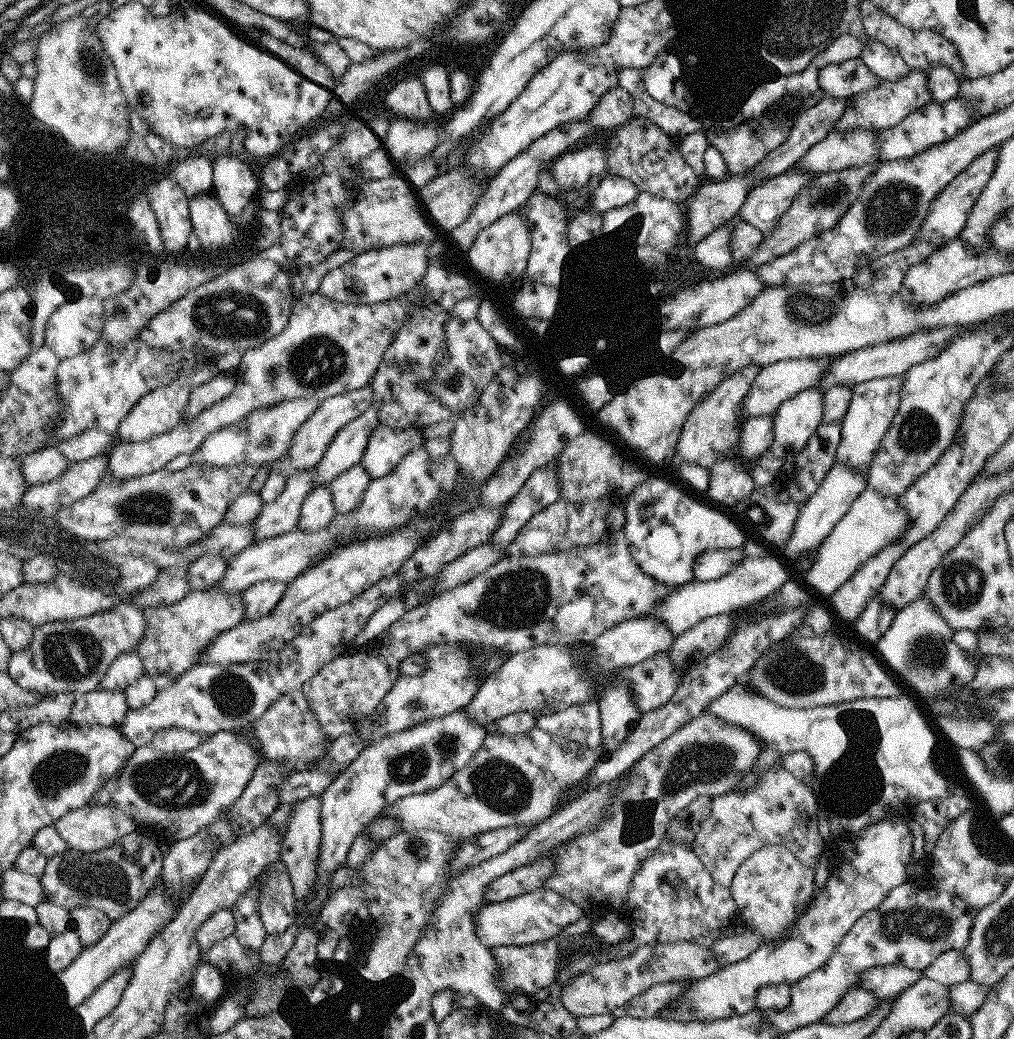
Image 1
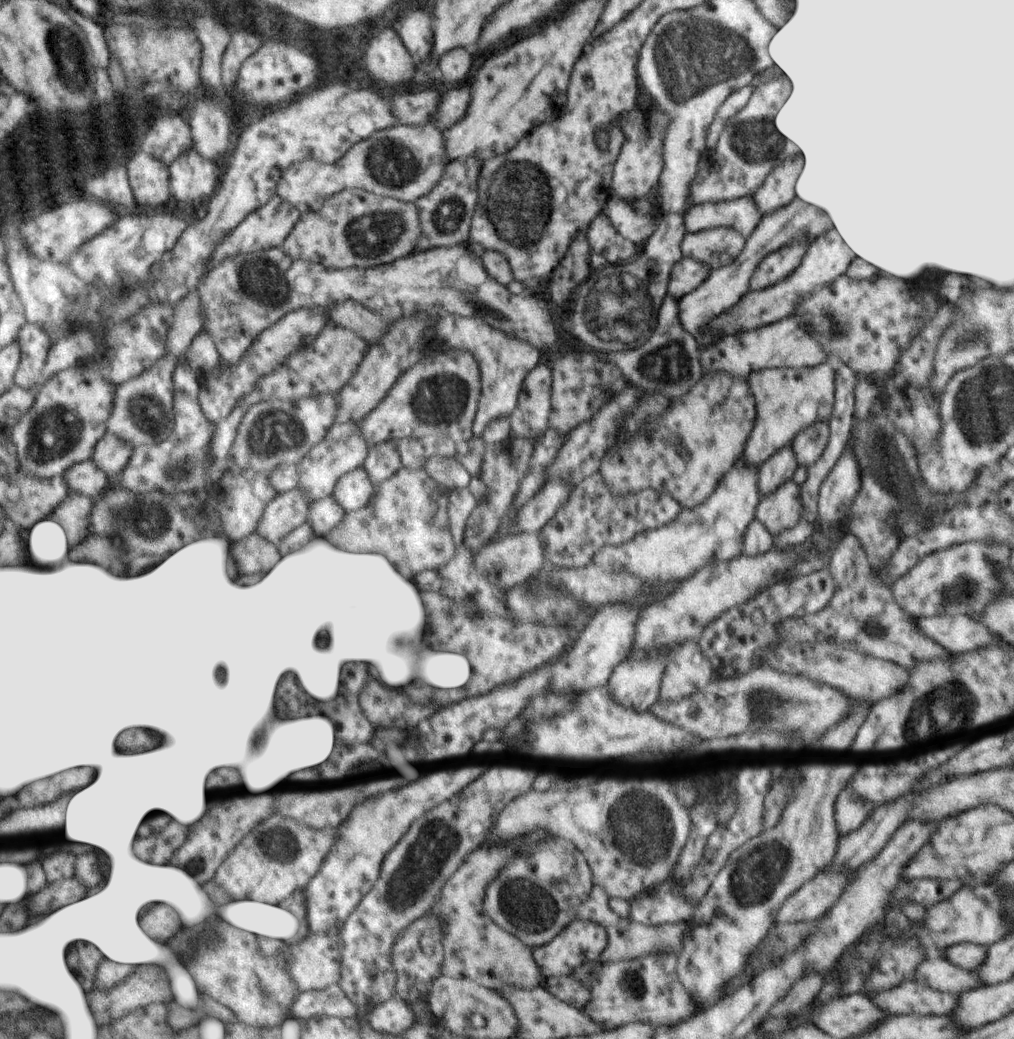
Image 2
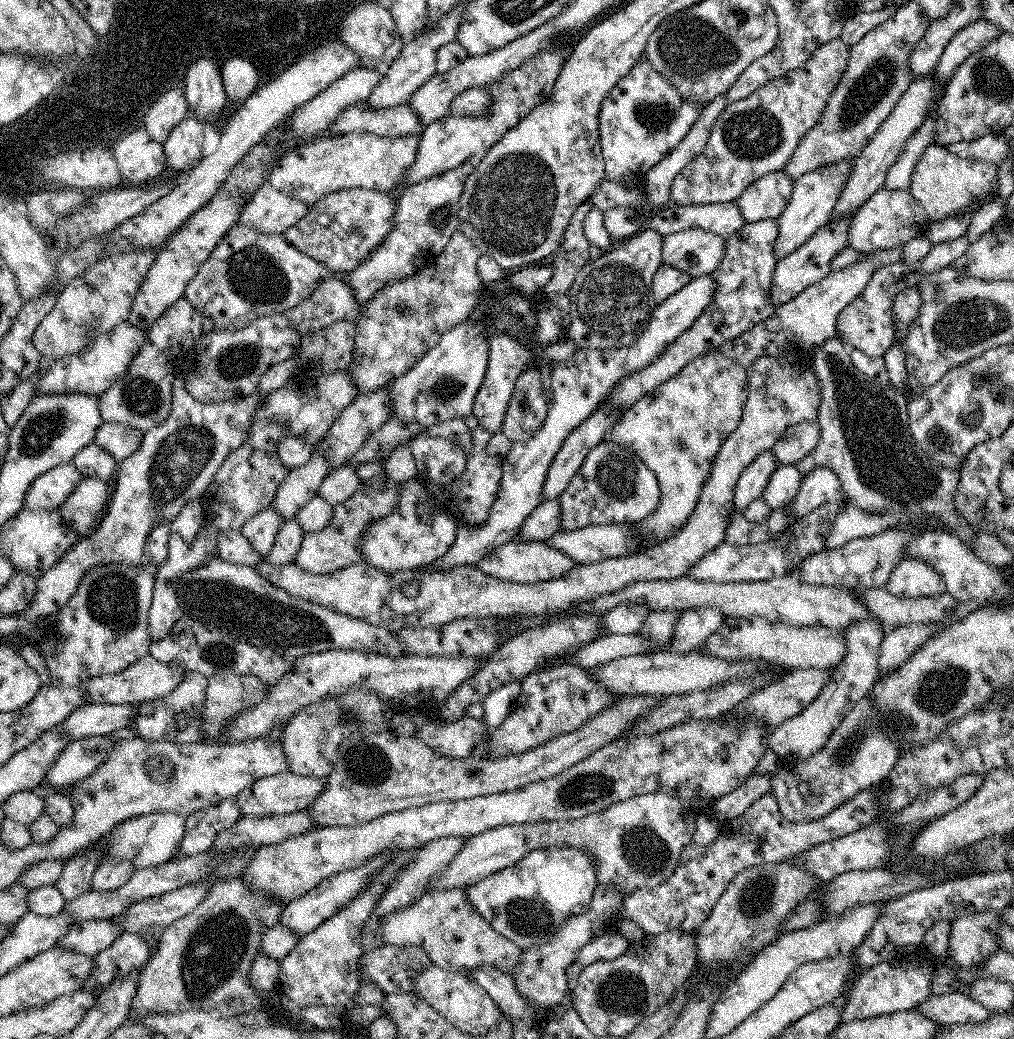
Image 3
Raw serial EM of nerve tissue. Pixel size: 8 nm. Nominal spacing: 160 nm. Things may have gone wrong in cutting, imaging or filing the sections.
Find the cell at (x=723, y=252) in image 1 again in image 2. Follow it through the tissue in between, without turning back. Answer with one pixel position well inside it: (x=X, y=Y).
(x=687, y=275)

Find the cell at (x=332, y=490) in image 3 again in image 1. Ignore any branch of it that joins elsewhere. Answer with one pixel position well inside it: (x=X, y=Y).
(x=385, y=449)

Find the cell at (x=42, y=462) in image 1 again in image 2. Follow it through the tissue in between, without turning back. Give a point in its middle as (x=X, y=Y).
(x=85, y=477)

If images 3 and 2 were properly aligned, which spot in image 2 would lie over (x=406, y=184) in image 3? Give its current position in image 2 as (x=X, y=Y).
(x=406, y=188)

